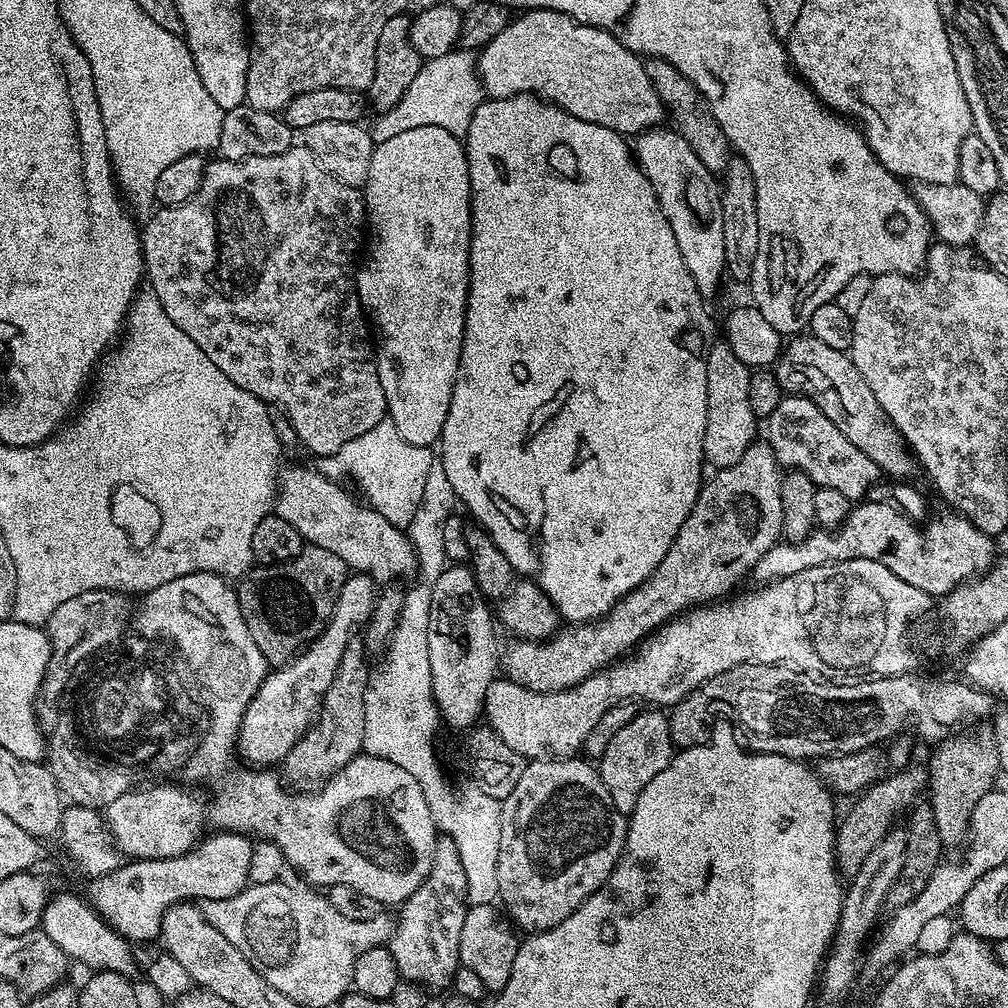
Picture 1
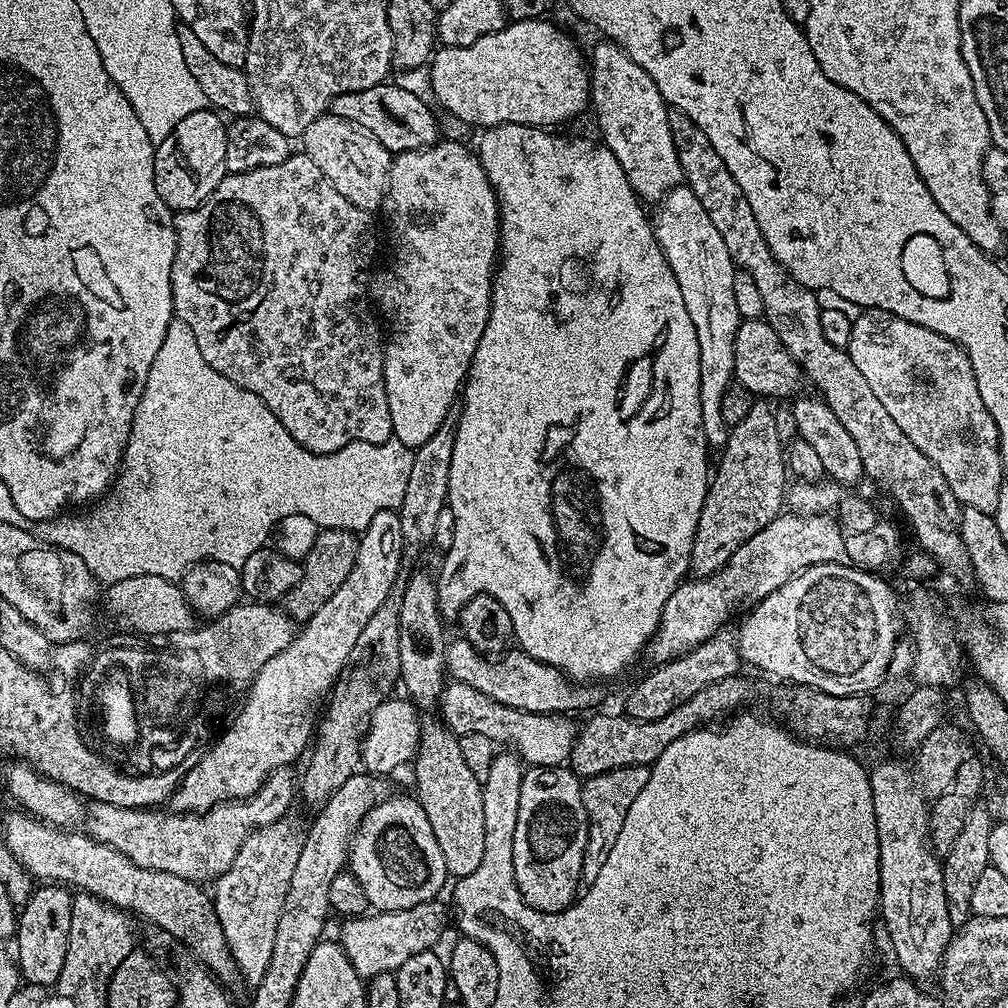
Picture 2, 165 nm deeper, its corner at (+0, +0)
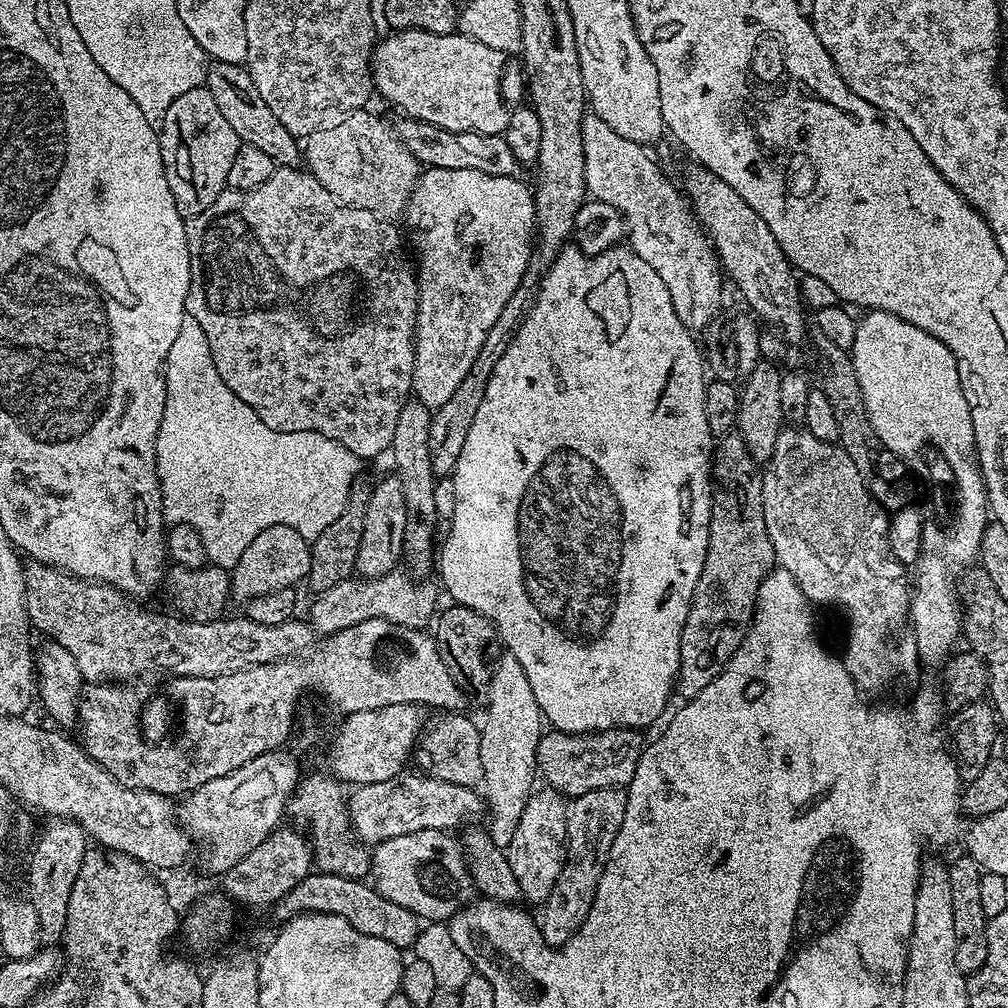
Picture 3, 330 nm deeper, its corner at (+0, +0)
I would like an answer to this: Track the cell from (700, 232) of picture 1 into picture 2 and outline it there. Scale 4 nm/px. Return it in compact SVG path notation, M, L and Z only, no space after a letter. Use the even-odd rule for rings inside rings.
M600 42L590 52L590 104L596 107L596 124L600 127L599 139L618 158L630 186L635 190L641 201L659 202L668 193L684 184L682 166L678 162L678 150L674 150L674 138L670 134L668 121L669 107L664 103L658 86L654 86L654 78L634 62L617 44Z

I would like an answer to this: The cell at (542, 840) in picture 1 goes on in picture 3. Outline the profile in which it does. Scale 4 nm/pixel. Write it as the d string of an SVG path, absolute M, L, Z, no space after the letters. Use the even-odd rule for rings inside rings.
M533 791L526 802L526 810L522 810L518 830L514 830L514 838L510 838L506 849L514 878L518 878L521 897L525 901L533 900L536 906L550 898L550 890L554 890L554 882L558 882L558 874L562 874L564 858L568 855L568 804L559 792L543 791Z

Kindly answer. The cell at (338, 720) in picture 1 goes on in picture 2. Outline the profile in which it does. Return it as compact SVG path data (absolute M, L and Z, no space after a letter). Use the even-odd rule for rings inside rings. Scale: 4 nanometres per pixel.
M285 818L282 820L276 820L272 824L267 824L261 828L256 828L248 835L246 842L242 844L238 850L238 858L234 858L234 862L230 866L230 870L226 870L226 874L222 874L215 882L214 888L216 888L216 896L214 892L214 907L216 909L216 917L218 922L222 926L222 934L226 934L226 942L228 943L228 949L230 954L234 958L236 963L236 971L239 979L245 980L249 986L255 986L260 984L266 974L266 970L270 966L270 954L274 954L274 936L278 934L278 918L282 918L282 906L286 902L286 890L290 890L290 878L294 874L294 865L298 863L298 854L302 854L302 846L304 845L305 833L302 828L299 828L296 824L291 824L291 819Z

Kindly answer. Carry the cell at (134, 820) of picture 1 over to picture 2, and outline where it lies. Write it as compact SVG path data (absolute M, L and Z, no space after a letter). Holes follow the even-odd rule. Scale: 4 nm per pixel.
M382 510L374 514L374 518L370 518L370 526L364 529L359 537L359 542L358 554L354 558L354 570L346 574L346 582L342 582L342 586L338 586L338 590L334 590L334 594L330 594L330 598L322 602L320 609L310 619L303 621L302 629L292 639L290 646L274 654L274 658L270 658L250 681L239 723L236 723L232 732L227 733L224 740L219 740L209 747L181 775L180 785L172 793L171 811L199 814L209 812L214 806L230 800L250 798L267 782L273 772L295 765L295 760L309 751L314 740L312 704L319 702L323 692L328 694L333 691L338 677L345 671L350 661L350 650L354 650L354 642L358 642L358 634L362 634L374 610L378 610L378 606L382 606L382 602L386 602L393 595L392 587L395 586L396 579L398 579L397 584L401 579L400 564L405 563L405 558L399 511Z

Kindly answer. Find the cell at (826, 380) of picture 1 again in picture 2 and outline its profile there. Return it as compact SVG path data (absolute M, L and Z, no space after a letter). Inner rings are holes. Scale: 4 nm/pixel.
M763 318L741 319L738 334L734 338L734 370L736 371L735 383L744 387L756 398L768 398L764 396L792 398L801 391L799 388L802 373L799 362L788 353L786 346L782 346L778 334L774 334L768 321Z

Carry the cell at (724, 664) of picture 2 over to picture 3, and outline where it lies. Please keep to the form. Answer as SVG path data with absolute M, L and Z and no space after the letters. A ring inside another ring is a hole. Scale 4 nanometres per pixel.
M733 430L715 441L712 454L712 517L708 531L708 549L698 586L690 606L686 626L682 628L680 669L674 685L684 700L693 700L735 656L744 640L762 582L777 567L774 542L766 530L762 502L761 465L746 450L739 431Z

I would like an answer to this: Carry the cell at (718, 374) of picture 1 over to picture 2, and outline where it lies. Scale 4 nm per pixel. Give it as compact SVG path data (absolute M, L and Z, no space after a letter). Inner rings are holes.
M680 185L655 205L656 216L651 217L656 241L664 252L674 278L678 278L678 290L682 290L682 302L686 302L686 314L696 327L698 354L700 355L700 401L702 402L702 430L706 434L709 449L720 450L728 442L730 426L722 418L722 398L734 384L734 338L738 334L741 316L734 299L734 278L738 271L722 234L707 217L706 210L687 185Z

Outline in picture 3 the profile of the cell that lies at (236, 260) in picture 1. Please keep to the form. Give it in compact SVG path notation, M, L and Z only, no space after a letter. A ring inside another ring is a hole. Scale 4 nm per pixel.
M277 167L275 174L266 178L262 186L241 192L236 188L228 188L213 204L206 206L202 214L187 217L184 225L192 279L186 312L194 318L194 322L198 322L198 326L202 326L202 334L206 334L210 342L210 354L222 382L226 382L226 386L230 386L230 390L234 390L234 394L238 394L238 398L242 398L242 402L246 402L246 406L250 406L250 410L254 410L254 414L258 414L258 418L262 418L270 430L317 432L346 446L346 450L364 462L383 452L385 455L391 449L394 428L398 426L398 414L402 414L402 406L410 399L414 378L416 311L420 290L417 273L404 257L400 232L392 224L395 223L391 219L376 216L370 210L351 208L348 204L340 203L307 170Z

